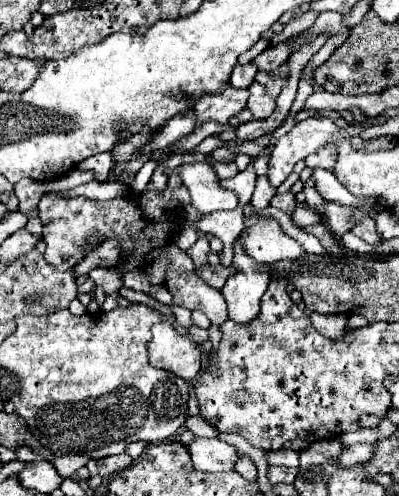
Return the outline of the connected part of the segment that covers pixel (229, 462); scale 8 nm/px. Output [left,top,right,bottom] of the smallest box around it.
[185,438,240,472]

